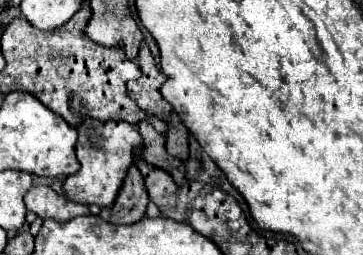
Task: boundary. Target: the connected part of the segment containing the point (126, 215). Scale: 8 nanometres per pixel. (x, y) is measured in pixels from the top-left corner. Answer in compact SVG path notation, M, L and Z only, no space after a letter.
M132 165L124 179L124 187L120 189L120 195L110 207L110 219L106 221L116 223L116 225L136 223L146 215L146 205L148 205L148 193L144 187L144 179L138 167Z

